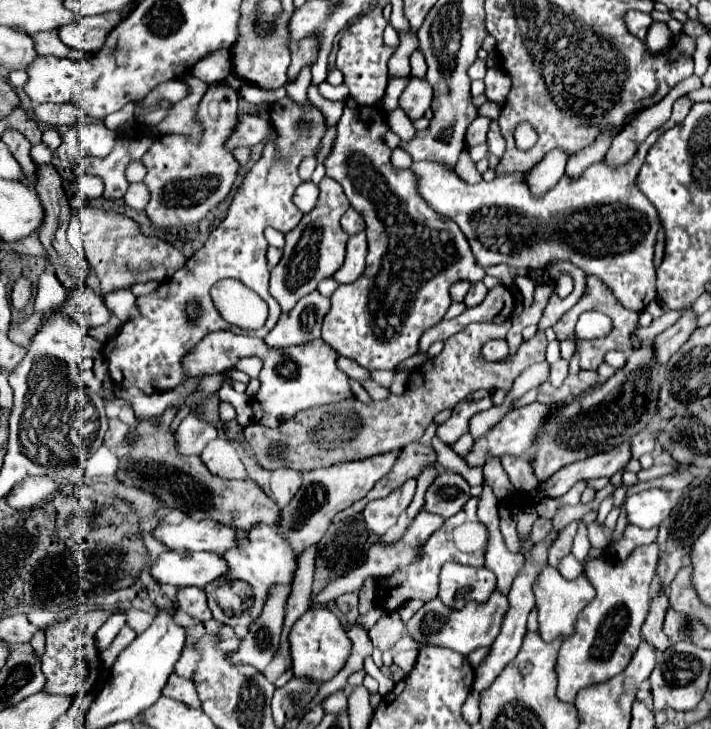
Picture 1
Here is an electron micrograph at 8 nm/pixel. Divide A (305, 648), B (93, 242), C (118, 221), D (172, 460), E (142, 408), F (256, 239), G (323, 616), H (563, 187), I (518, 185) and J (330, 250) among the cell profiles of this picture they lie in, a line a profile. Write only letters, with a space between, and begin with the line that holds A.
A G
B C
D
E
F
H I
J

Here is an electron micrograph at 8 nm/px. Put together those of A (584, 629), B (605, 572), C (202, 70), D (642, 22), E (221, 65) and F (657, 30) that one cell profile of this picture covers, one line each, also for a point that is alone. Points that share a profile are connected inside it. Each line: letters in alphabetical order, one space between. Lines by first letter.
A B
C E
D
F

